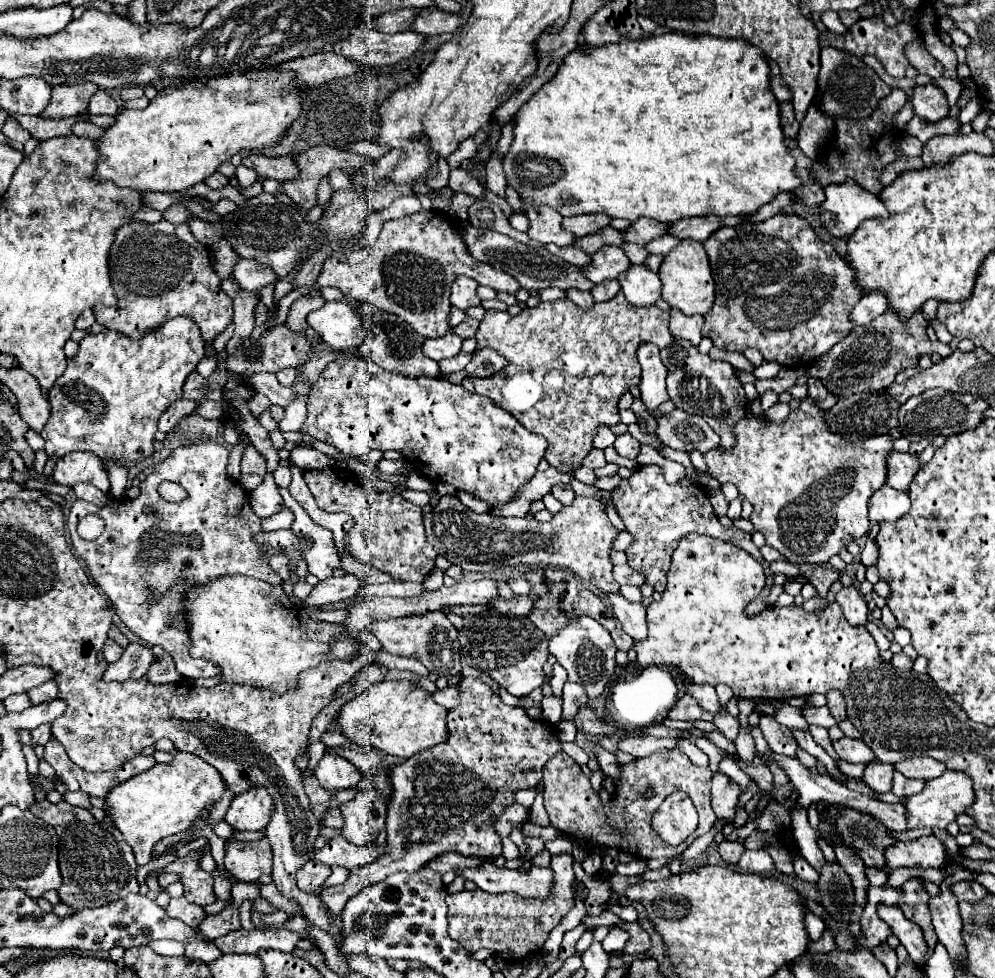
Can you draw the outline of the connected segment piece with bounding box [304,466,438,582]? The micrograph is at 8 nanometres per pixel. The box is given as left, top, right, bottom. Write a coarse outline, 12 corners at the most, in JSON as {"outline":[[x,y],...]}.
{"outline":[[346,468],[304,472],[324,512],[354,518],[348,554],[396,580],[434,570],[422,508]]}

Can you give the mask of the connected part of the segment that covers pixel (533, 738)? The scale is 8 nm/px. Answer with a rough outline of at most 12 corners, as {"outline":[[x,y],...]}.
{"outline":[[460,680],[448,740],[392,768],[390,852],[324,888],[444,852],[500,856],[514,792],[562,752],[556,728]]}

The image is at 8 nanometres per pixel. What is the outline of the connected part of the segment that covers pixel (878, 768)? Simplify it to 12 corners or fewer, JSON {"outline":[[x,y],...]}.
{"outline":[[872,762],[862,782],[876,792],[890,792],[892,764]]}

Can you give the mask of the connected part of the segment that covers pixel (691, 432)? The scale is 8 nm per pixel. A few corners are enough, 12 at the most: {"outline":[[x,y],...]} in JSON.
{"outline":[[696,414],[658,420],[658,438],[674,450],[708,452],[720,436]]}

